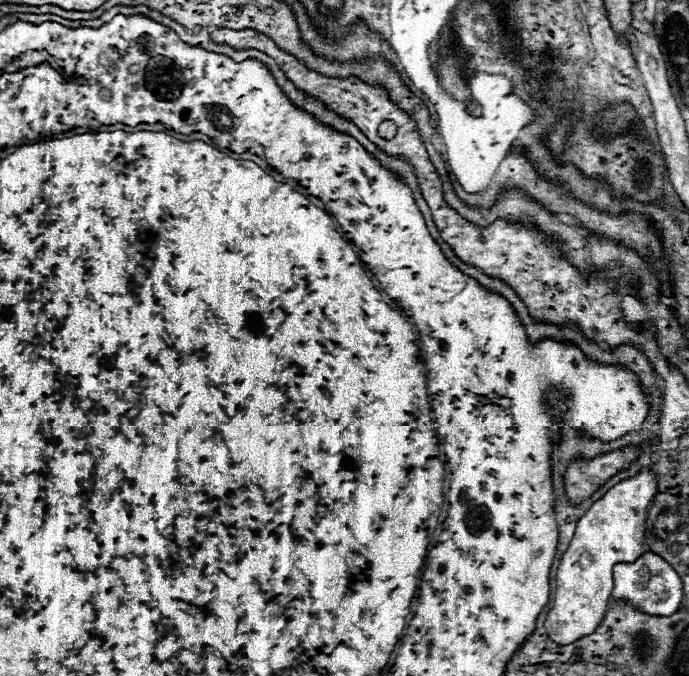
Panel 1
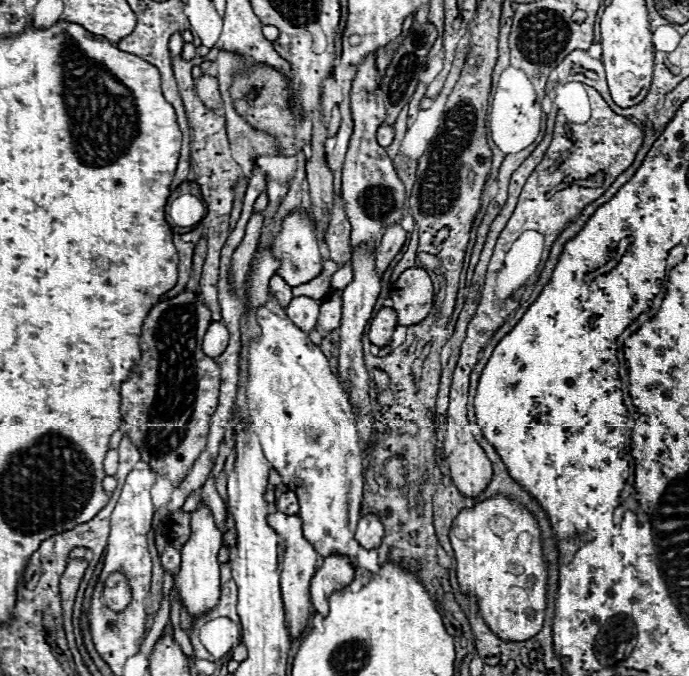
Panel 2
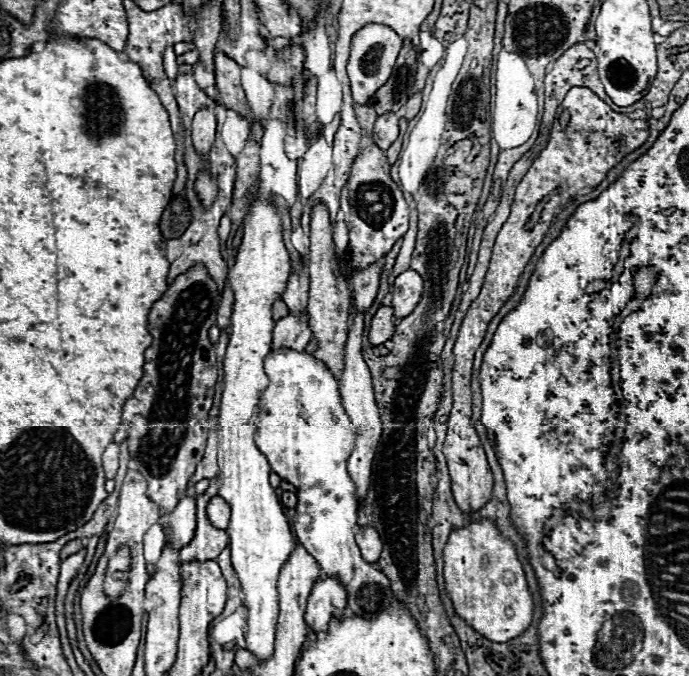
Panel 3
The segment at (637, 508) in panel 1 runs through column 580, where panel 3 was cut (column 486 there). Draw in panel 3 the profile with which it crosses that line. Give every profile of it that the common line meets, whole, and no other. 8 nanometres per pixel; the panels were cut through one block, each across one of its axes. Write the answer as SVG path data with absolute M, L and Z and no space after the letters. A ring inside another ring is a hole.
M482 518L450 534L444 548L444 580L456 614L484 638L508 642L532 624L534 602L516 544L502 536L496 520Z

